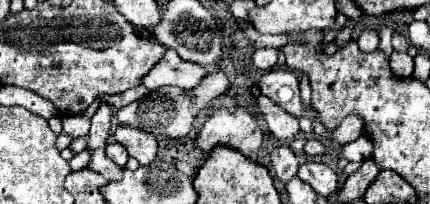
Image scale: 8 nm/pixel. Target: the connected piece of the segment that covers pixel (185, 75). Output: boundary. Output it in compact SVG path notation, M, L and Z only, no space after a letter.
M167 49L161 63L157 63L157 67L153 67L149 75L145 75L145 81L141 81L141 85L151 91L165 85L187 91L187 89L197 87L205 75L207 75L205 67L183 61L173 49Z

